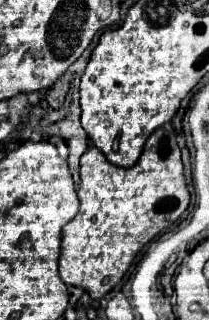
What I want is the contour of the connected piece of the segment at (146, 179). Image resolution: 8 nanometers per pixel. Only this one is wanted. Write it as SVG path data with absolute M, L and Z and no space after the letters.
M158 127L146 141L146 147L136 161L136 165L122 169L112 163L94 147L90 145L86 153L80 157L80 211L76 217L64 225L62 229L62 245L60 245L60 277L66 285L82 287L90 293L92 299L104 297L128 271L130 263L134 261L136 253L168 229L178 217L188 209L190 193L184 183L184 169L180 161L180 147L176 143L176 133L164 127Z

